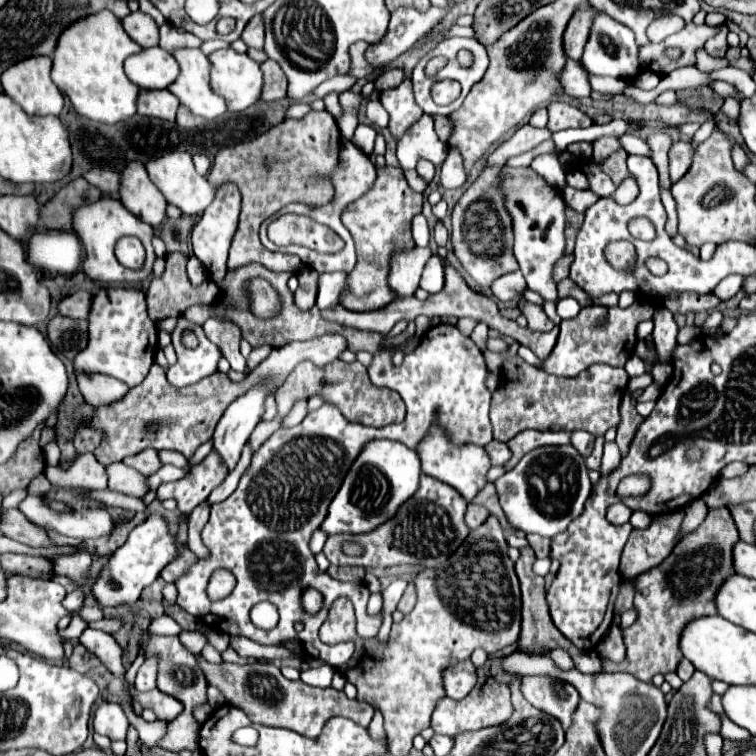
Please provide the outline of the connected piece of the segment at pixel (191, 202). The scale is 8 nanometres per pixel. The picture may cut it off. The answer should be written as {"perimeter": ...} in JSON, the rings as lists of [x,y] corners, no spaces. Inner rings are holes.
{"perimeter":[[[171,152],[165,154],[161,158],[155,158],[151,162],[145,164],[151,182],[163,192],[163,196],[167,198],[169,204],[177,206],[185,216],[201,216],[205,212],[205,208],[215,200],[217,194],[217,186],[213,186],[207,176],[201,176],[195,172],[193,160],[189,152]]]}

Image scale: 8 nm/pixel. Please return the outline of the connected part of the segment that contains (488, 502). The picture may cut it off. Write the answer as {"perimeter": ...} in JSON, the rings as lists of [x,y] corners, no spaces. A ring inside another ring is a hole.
{"perimeter":[[[487,484],[475,498],[473,498],[475,504],[481,504],[481,506],[487,506],[487,510],[491,510],[493,516],[497,516],[501,520],[501,526],[507,530],[507,532],[513,532],[513,528],[509,526],[501,506],[499,506],[499,500],[497,500],[497,494],[495,494],[495,486],[493,484]]]}

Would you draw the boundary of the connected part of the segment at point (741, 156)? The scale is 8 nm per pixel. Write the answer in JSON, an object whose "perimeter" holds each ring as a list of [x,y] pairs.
{"perimeter":[[[735,146],[735,148],[733,148],[733,164],[735,164],[735,168],[737,168],[739,172],[743,172],[743,168],[745,168],[749,162],[751,162],[751,160],[747,158],[745,150],[743,150],[741,146]]]}

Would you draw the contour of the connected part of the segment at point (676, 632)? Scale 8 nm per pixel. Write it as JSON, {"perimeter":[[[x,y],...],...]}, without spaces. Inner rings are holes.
{"perimeter":[[[727,508],[709,510],[703,524],[683,536],[673,552],[655,568],[633,578],[637,622],[623,630],[627,656],[621,664],[603,662],[603,672],[627,672],[643,682],[651,682],[655,674],[675,672],[683,660],[679,648],[681,634],[689,622],[703,616],[715,616],[715,598],[723,582],[735,574],[733,546],[739,542],[735,520]]]}

